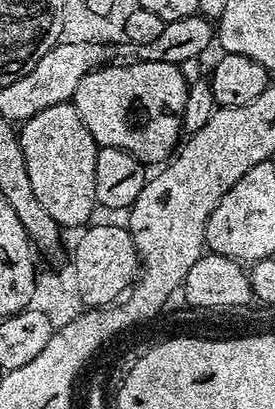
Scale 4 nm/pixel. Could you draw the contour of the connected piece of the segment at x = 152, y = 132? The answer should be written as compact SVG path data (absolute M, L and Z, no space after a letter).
M132 60L131 65L123 64L127 63L108 63L101 69L91 70L89 75L85 75L85 79L81 79L81 83L77 83L73 103L77 107L85 127L89 127L89 135L93 135L96 145L124 149L138 161L142 161L144 165L155 167L166 162L180 144L179 133L184 132L183 112L185 111L188 84L182 77L180 66L177 65L160 61L137 60Z

